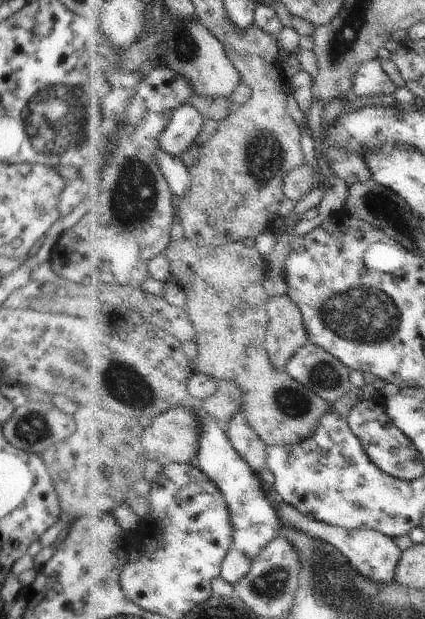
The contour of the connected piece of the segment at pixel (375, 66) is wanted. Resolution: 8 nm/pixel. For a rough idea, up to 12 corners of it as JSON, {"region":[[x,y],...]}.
{"region":[[380,58],[356,74],[354,96],[392,95],[398,85]]}

